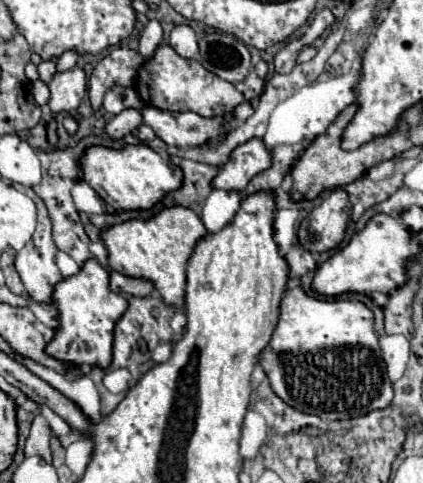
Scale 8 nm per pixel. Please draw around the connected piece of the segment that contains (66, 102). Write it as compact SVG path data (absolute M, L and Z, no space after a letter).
M81 67L59 71L49 83L49 89L51 89L49 107L53 115L59 115L59 111L73 111L79 107L81 99L87 93L85 71Z

